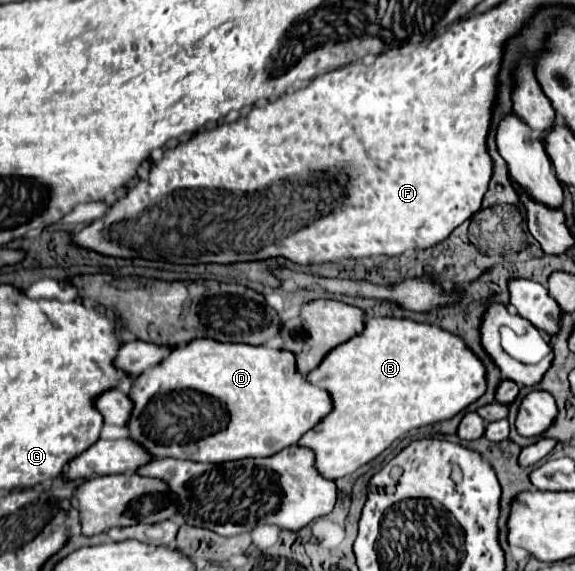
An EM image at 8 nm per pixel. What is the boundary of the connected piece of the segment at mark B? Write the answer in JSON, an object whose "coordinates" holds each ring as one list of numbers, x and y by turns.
{"coordinates":[[365,318,363,332,357,334,357,338,335,346,305,380,331,394,333,412,307,430,297,444,313,450,315,468,319,468,323,478,337,480,379,456,393,440,409,430,453,418,475,402,485,392,485,366,471,354,459,336,445,332,439,326,405,318]]}

